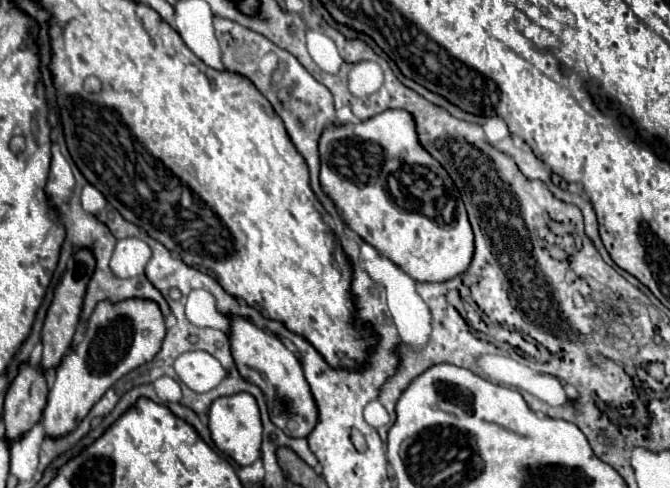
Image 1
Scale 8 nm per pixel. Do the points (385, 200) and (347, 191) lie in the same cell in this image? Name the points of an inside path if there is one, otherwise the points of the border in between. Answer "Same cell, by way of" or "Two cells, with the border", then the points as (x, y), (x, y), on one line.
Same cell, by way of (366, 191)

